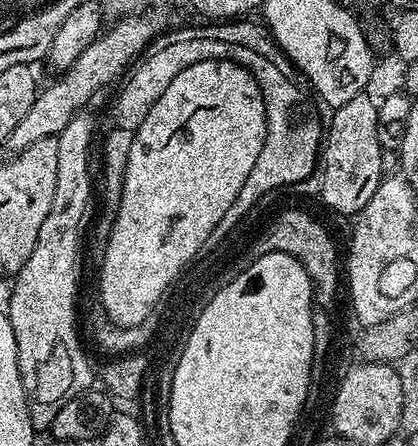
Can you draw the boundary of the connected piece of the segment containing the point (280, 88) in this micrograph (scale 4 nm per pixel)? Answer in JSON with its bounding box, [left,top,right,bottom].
[139,37,322,231]

